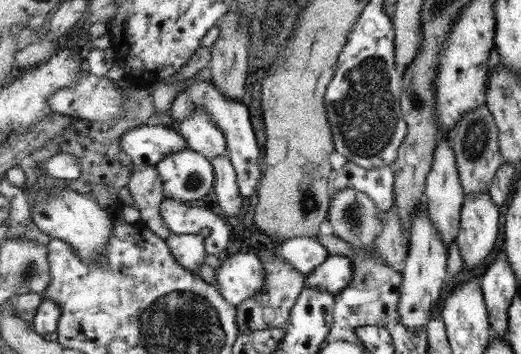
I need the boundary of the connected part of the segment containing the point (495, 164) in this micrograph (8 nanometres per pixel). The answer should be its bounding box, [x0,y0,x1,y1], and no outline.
[451,104,504,195]

